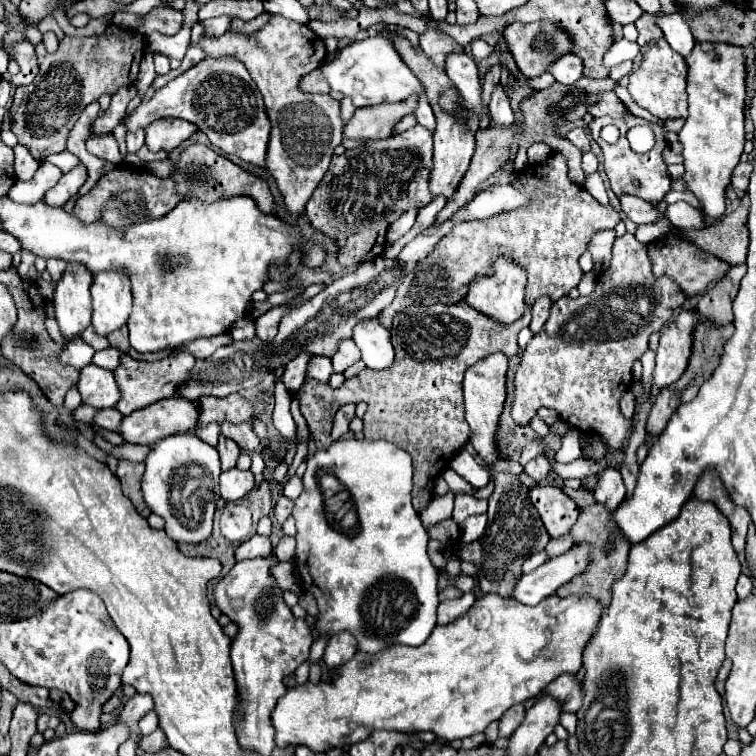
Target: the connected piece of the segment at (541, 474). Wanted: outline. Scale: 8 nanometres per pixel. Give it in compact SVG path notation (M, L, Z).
M541 454L541 456L537 456L537 458L533 458L533 460L529 460L529 462L525 464L525 472L527 472L533 480L541 482L541 480L545 480L547 474L551 472L551 464L549 464L549 460Z

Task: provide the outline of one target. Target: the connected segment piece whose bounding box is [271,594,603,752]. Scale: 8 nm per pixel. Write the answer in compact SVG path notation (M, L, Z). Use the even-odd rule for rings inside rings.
M485 594L481 598L477 598L477 602L461 616L455 618L453 622L445 624L445 626L435 626L435 630L431 632L431 636L427 638L425 644L411 648L411 646L403 646L403 644L393 644L387 646L383 652L379 654L363 654L357 652L351 662L343 664L337 672L335 678L329 680L321 680L319 684L313 682L305 682L305 684L295 684L293 688L287 688L285 696L279 698L279 704L275 706L275 710L271 712L271 724L275 728L275 744L279 748L285 746L307 746L311 752L327 752L331 748L343 748L343 746L351 746L357 744L361 740L365 740L375 728L385 728L385 730L397 730L403 734L417 734L417 732L433 732L439 740L443 742L451 742L457 738L467 738L473 734L483 732L491 722L499 720L513 704L523 704L529 698L535 698L539 694L545 692L547 684L553 682L557 676L569 672L569 674L577 674L577 670L583 664L583 650L589 644L589 638L593 638L597 624L601 620L601 610L603 606L599 602L595 602L595 598L579 598L579 596L567 596L567 598L559 598L559 596L549 596L543 602L539 602L537 606L527 606L521 604L517 600L507 600L495 594Z

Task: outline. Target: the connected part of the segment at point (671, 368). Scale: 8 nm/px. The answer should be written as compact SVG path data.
M681 310L675 316L675 320L661 330L653 386L665 388L681 378L689 364L695 326L697 326L695 310Z

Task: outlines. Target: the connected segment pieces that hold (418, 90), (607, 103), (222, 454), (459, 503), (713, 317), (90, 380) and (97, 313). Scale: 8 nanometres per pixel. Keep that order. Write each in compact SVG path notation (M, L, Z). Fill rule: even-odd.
M377 36L377 38L365 38L361 42L353 42L341 48L339 56L333 62L325 62L321 68L323 68L323 76L331 84L331 90L349 96L357 108L375 106L381 102L401 102L407 100L409 96L417 96L421 102L421 114L413 114L417 118L417 124L429 128L431 132L435 130L435 116L427 102L427 96L423 96L423 86L407 68L407 64L401 60L389 38Z
M607 92L607 94L599 94L599 102L595 106L591 106L589 110L591 116L613 116L613 118L623 118L629 114L627 106L617 98L615 92Z
M221 434L221 436L219 436L217 450L219 450L219 458L221 458L221 466L223 466L223 470L231 470L231 468L235 468L235 462L237 462L237 458L239 458L239 454L241 454L239 446L237 446L231 438L227 438L227 436Z
M455 494L455 510L453 510L453 520L461 524L467 516L475 514L485 514L487 512L487 500L477 500L471 494Z
M745 264L731 266L727 276L721 278L719 282L715 282L701 296L701 300L697 304L697 312L699 312L699 318L703 322L711 322L715 326L725 326L725 324L731 322L731 318L733 318L731 304L733 304L733 300L737 296L739 282L745 276L745 272L747 272Z
M87 364L77 380L81 404L97 410L111 408L119 402L119 388L111 370L103 370L95 364Z
M99 272L91 284L93 328L99 336L119 330L131 314L131 282L125 272Z

